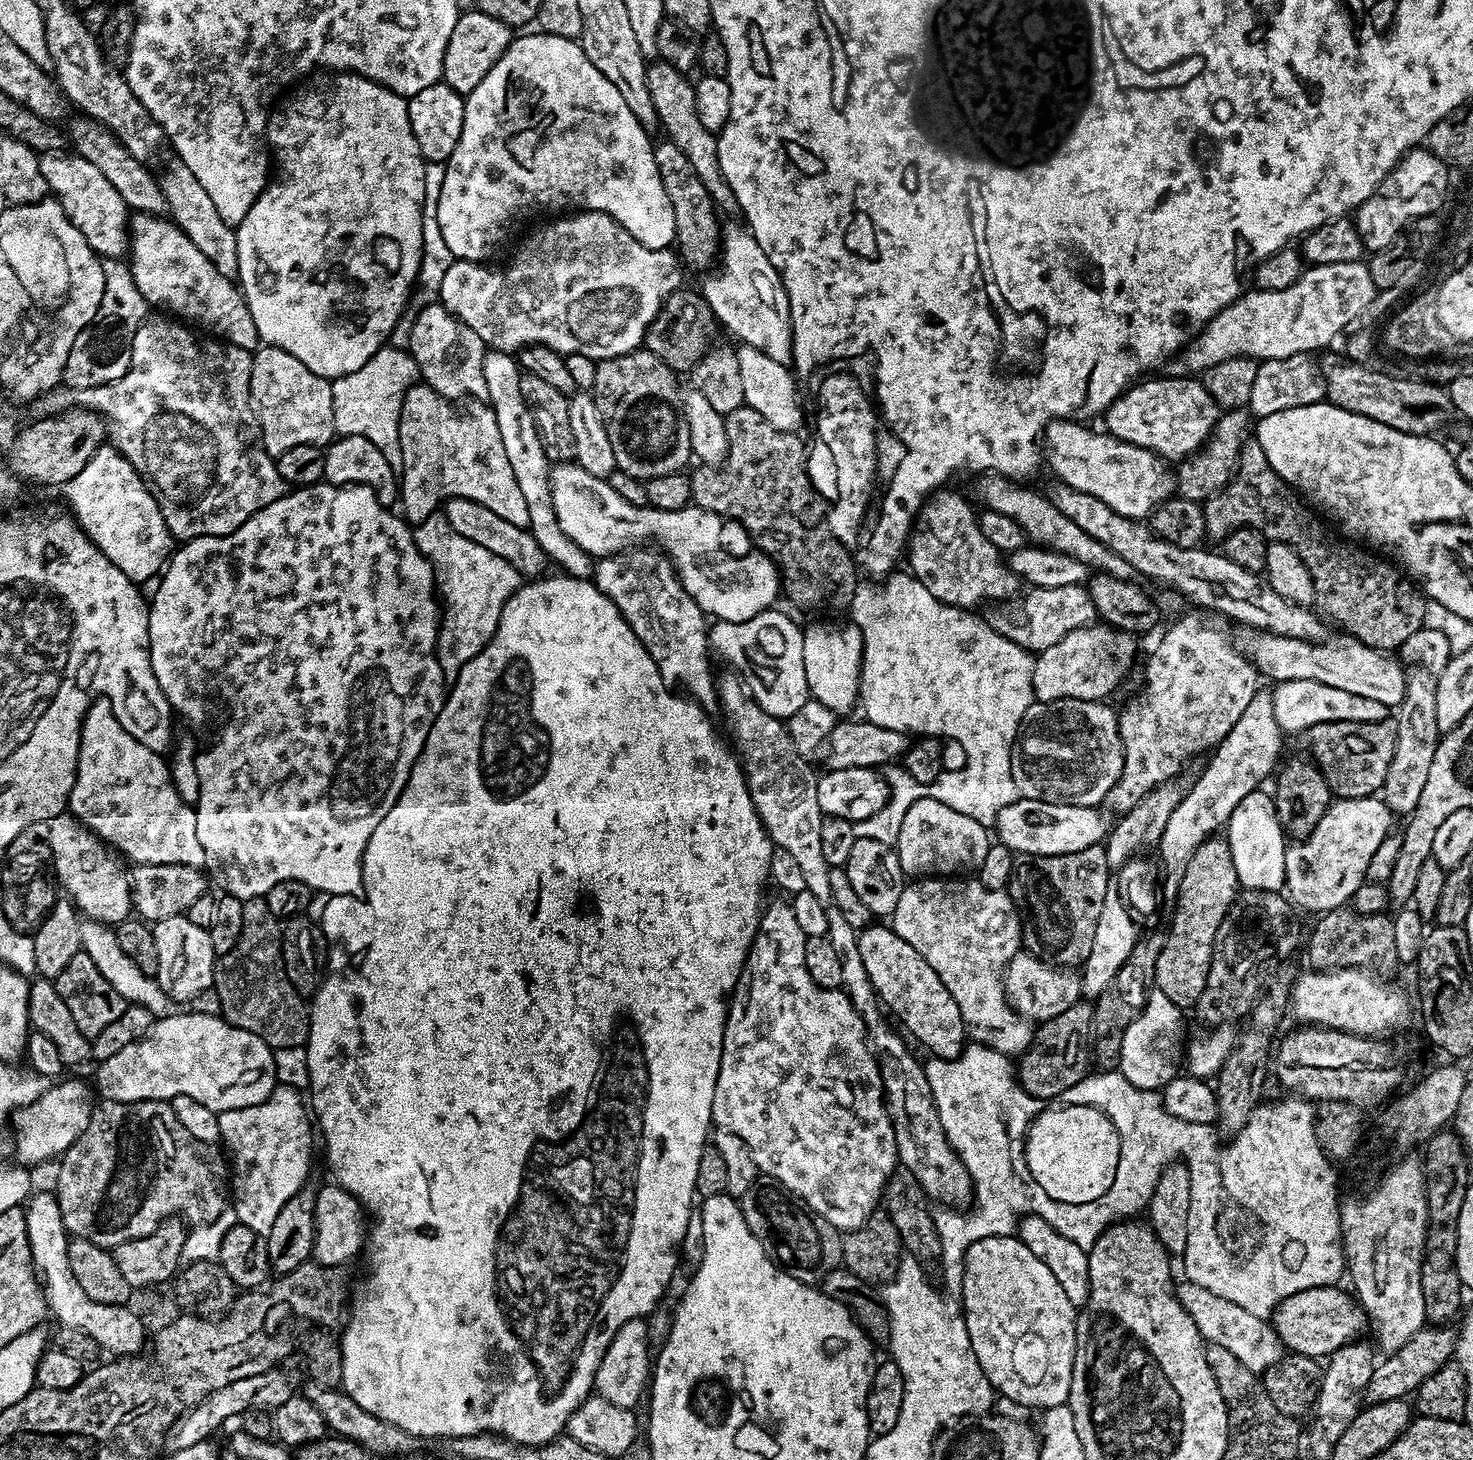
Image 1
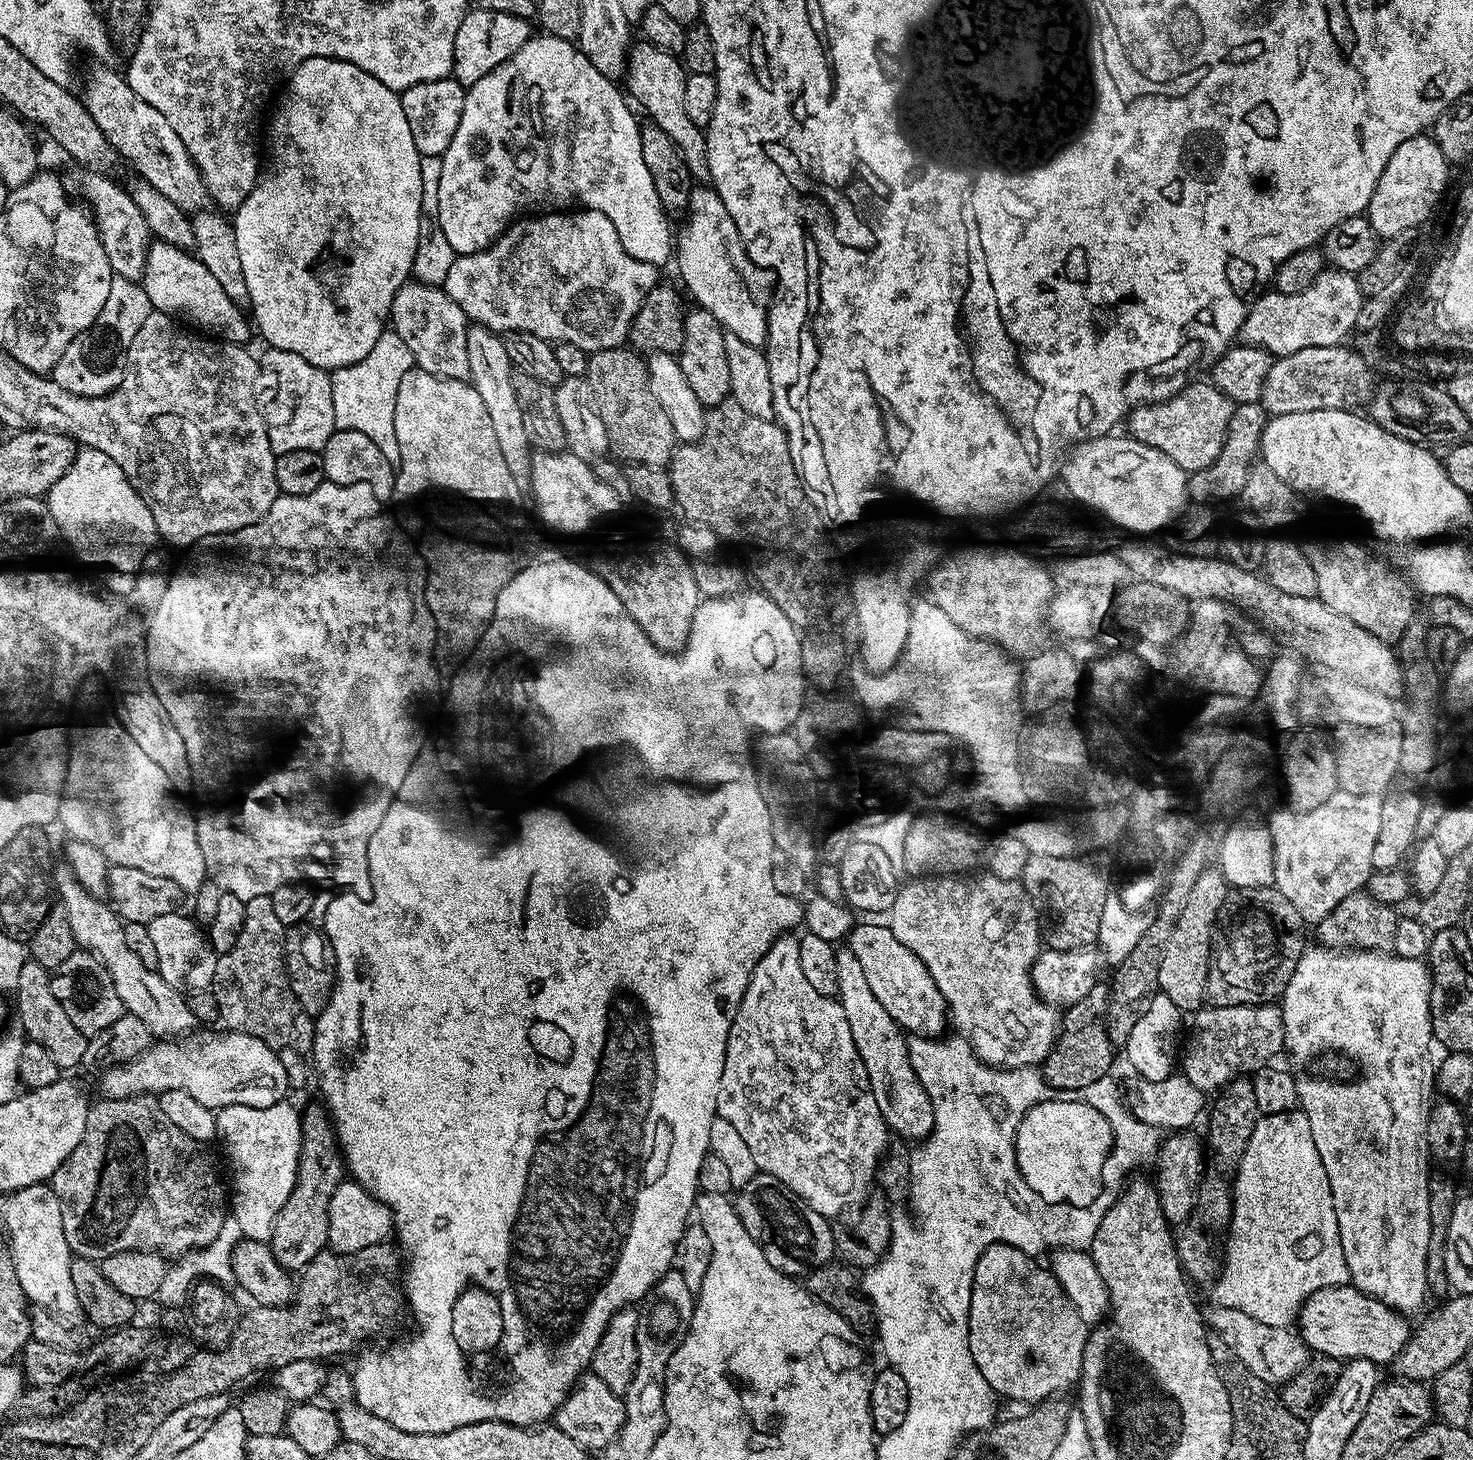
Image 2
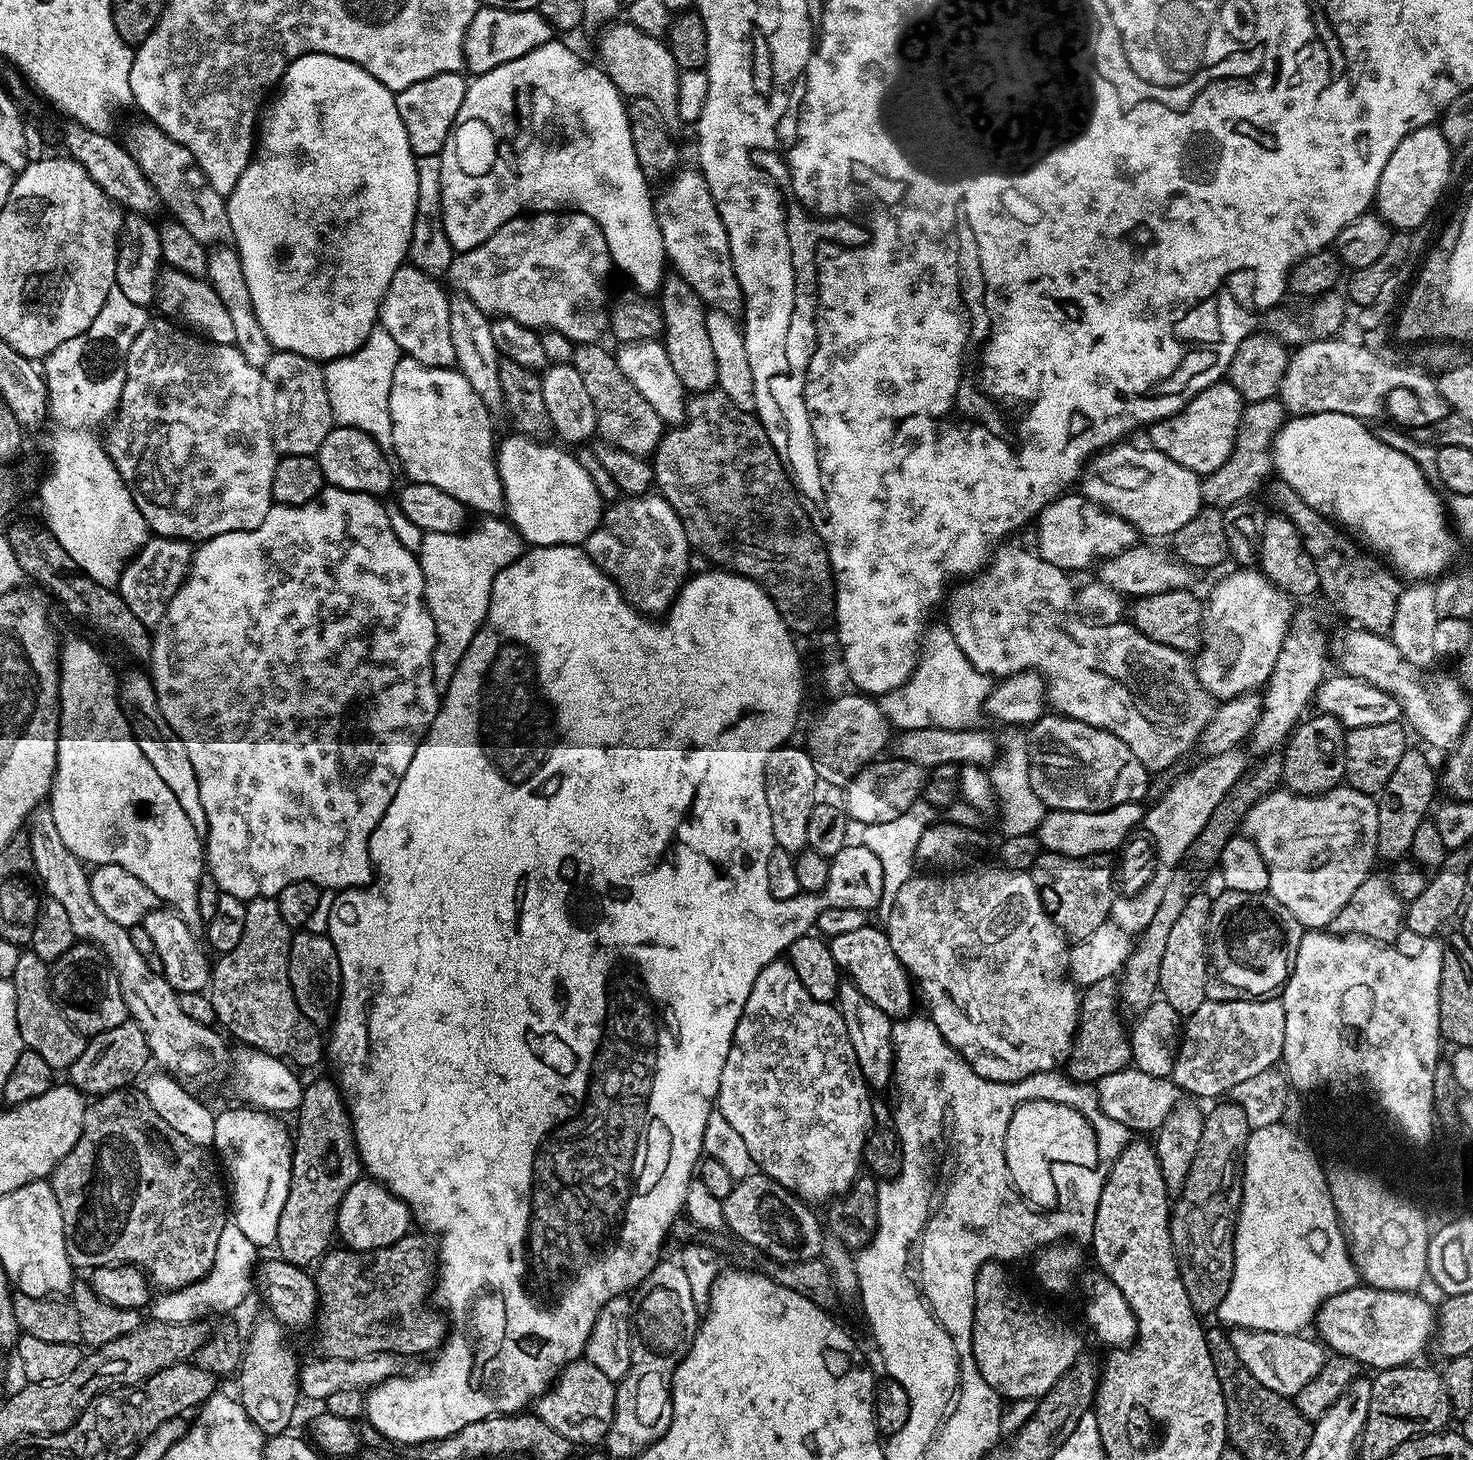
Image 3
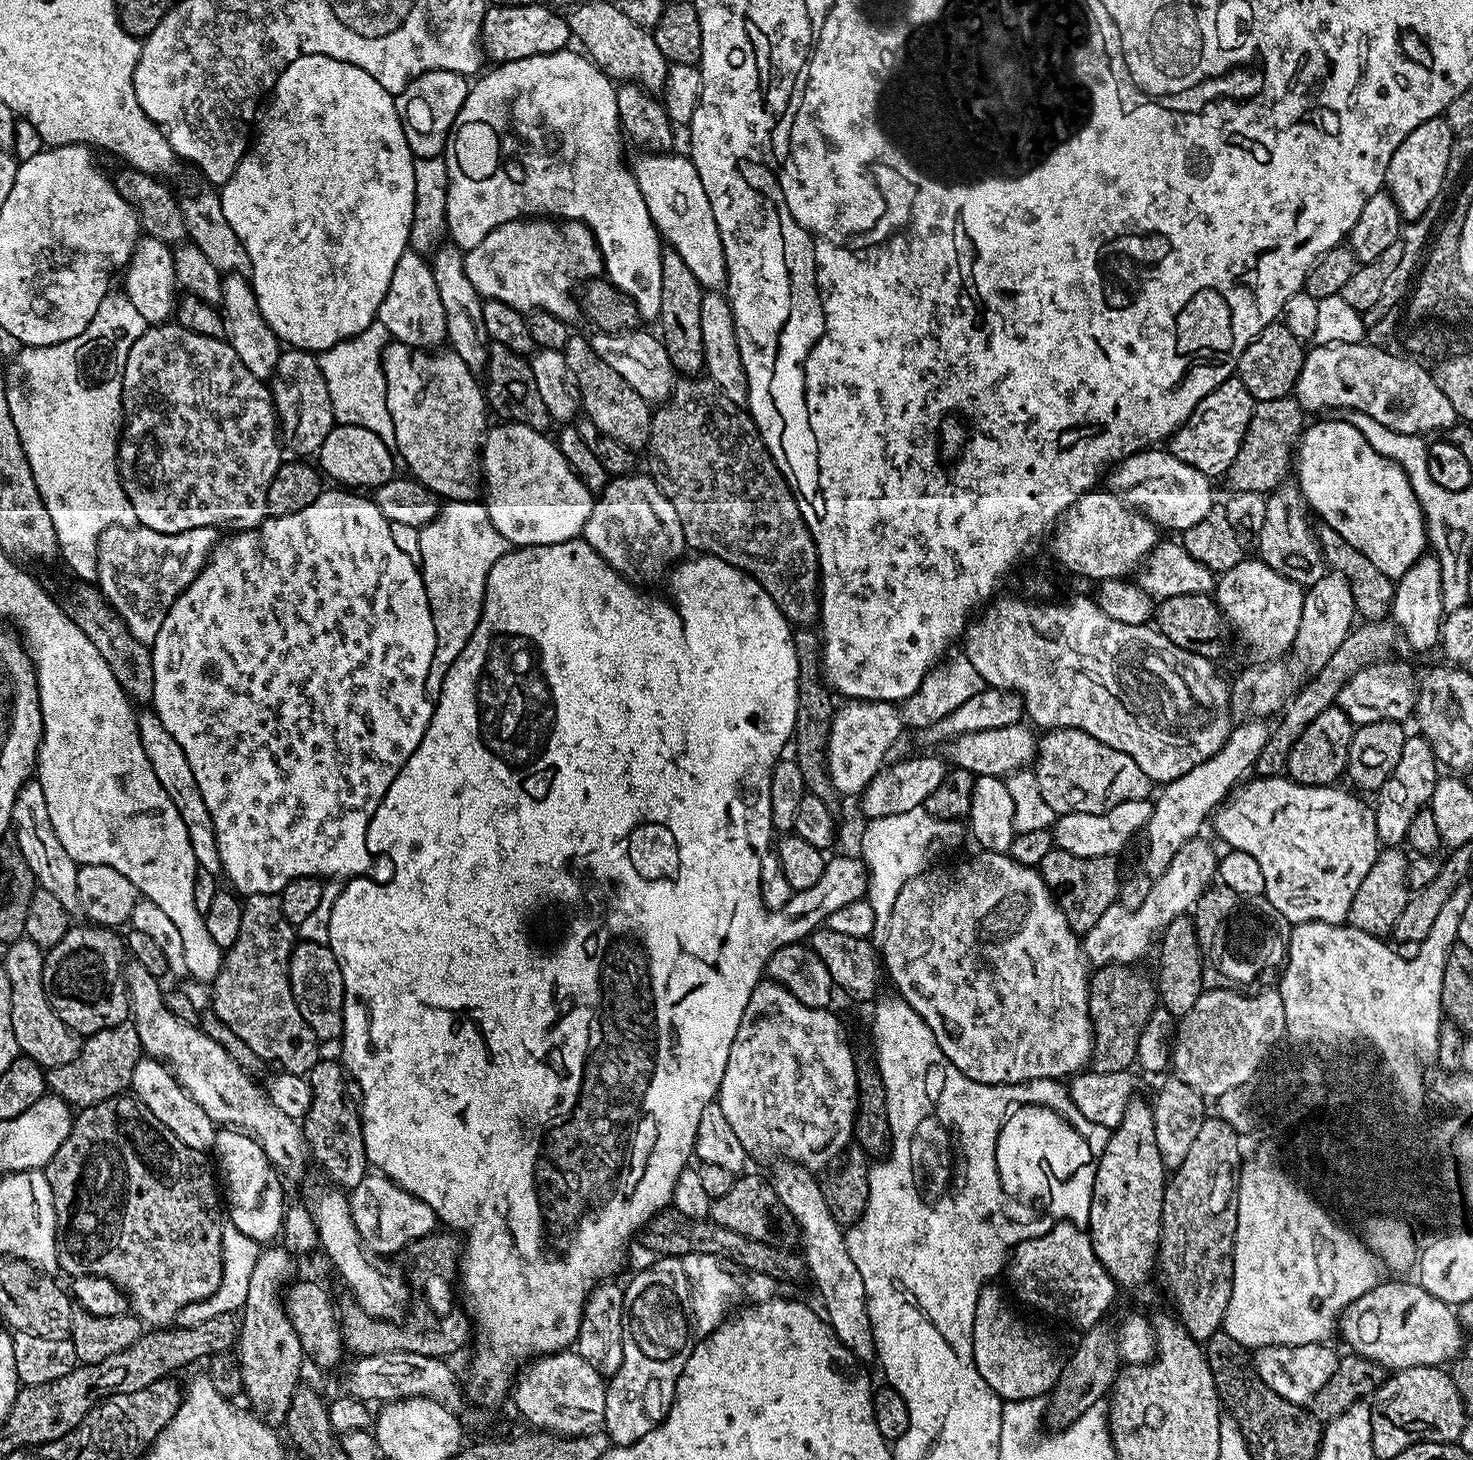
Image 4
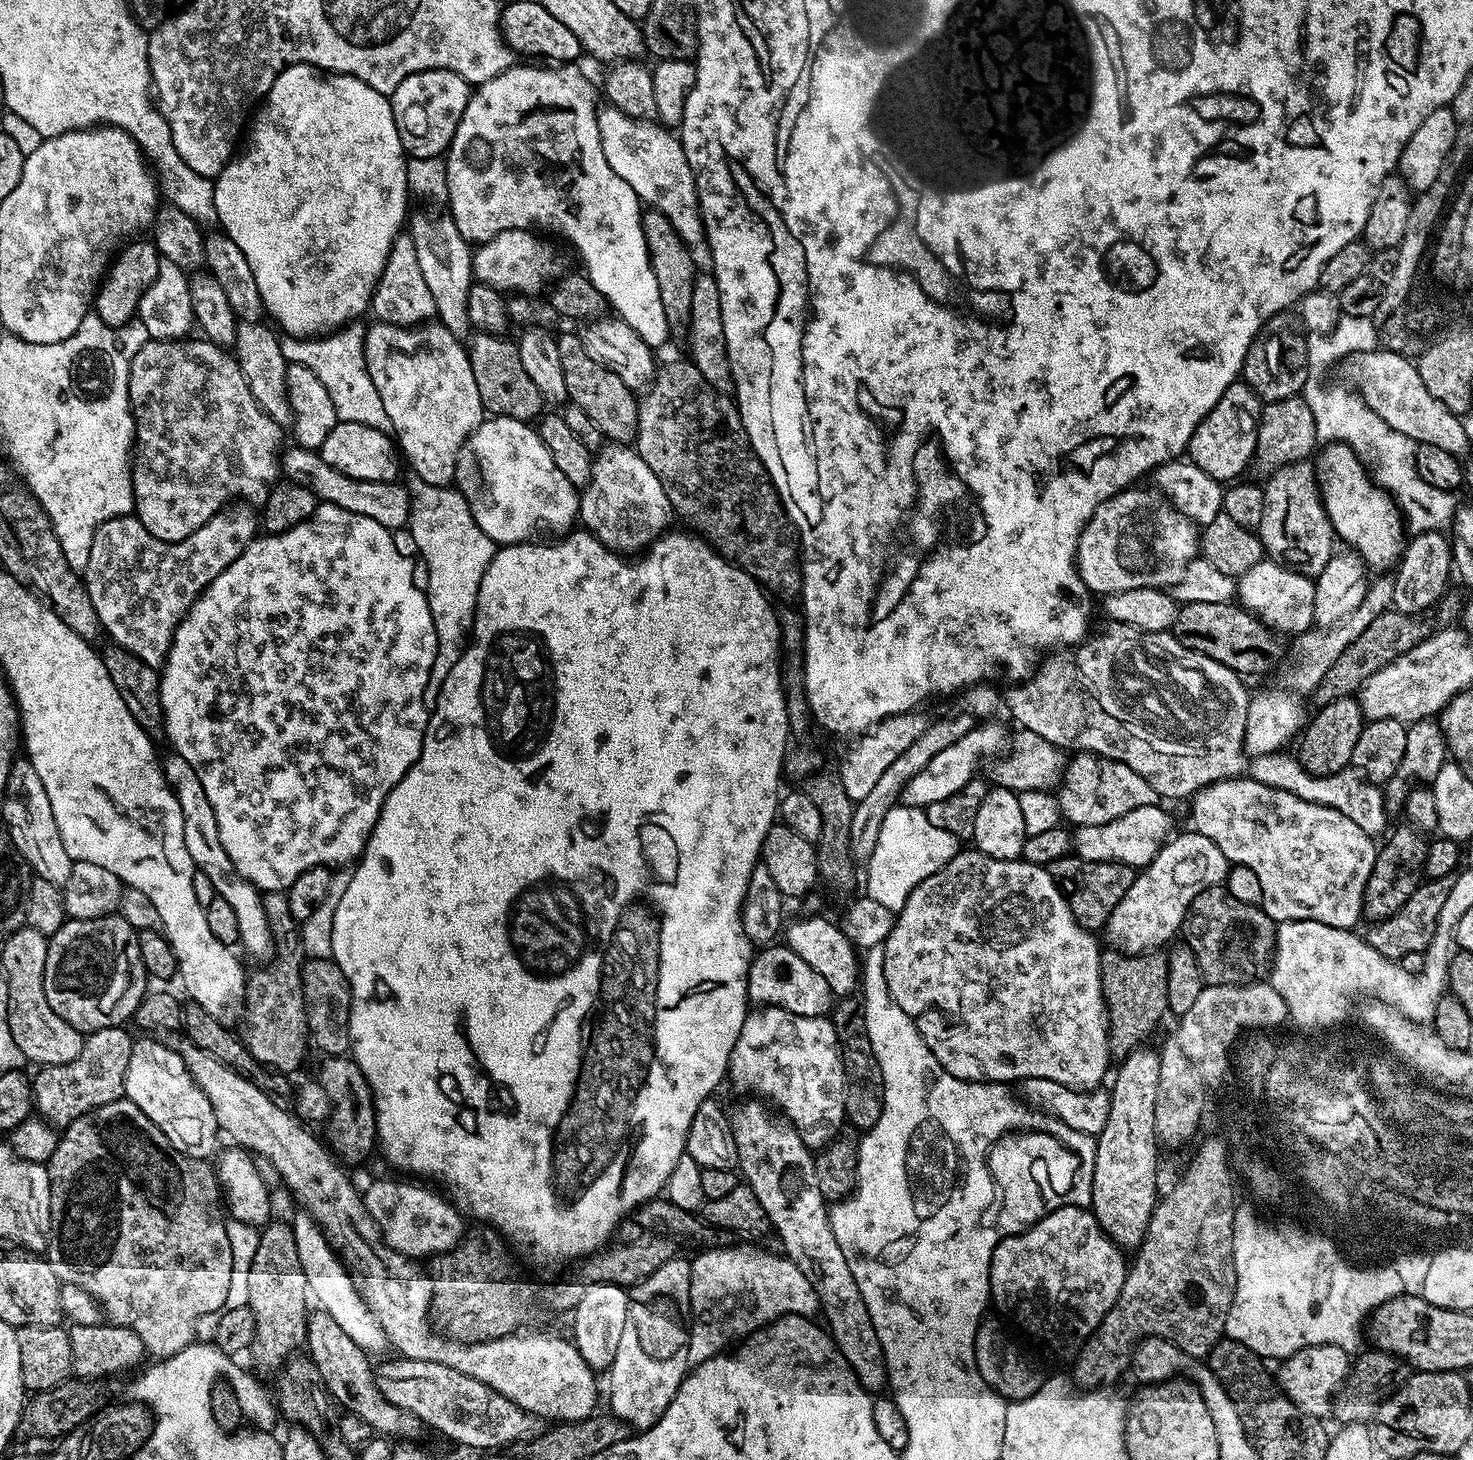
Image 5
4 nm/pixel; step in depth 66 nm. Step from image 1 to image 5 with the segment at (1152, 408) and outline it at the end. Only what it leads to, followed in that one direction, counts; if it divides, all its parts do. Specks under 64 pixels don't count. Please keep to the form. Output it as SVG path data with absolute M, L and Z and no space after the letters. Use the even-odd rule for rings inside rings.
M1243 382L1231 384L1214 406L1214 410L1210 410L1210 414L1206 414L1206 418L1202 418L1202 422L1194 430L1186 449L1187 459L1192 461L1194 466L1198 466L1199 470L1204 470L1210 478L1219 482L1227 482L1226 480L1242 475L1250 468L1256 454L1256 431L1260 425L1261 407L1262 401L1251 386Z

